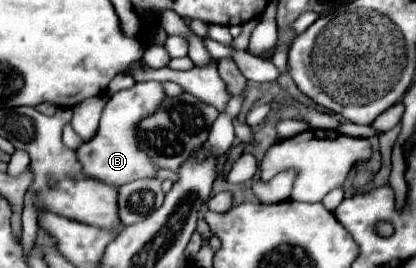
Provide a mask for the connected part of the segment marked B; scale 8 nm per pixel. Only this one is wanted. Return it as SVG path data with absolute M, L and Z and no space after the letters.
M136 82L132 88L112 94L108 104L104 106L96 136L78 148L78 158L84 168L82 172L118 186L122 186L124 182L132 182L136 178L154 178L158 168L152 166L152 162L148 162L148 156L136 146L134 132L136 122L140 122L140 118L146 118L156 108L156 104L162 102L162 98L164 92L160 82Z

